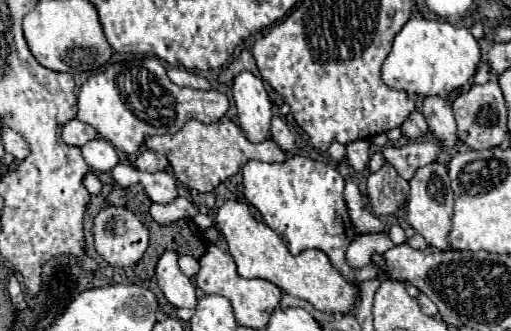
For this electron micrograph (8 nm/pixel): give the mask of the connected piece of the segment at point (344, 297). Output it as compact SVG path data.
M227 201L215 215L215 225L217 229L223 233L227 245L229 245L229 253L233 255L235 263L237 263L237 273L241 277L253 279L267 279L271 283L275 283L281 291L305 299L309 301L315 309L323 311L323 313L341 313L347 315L357 299L357 285L347 281L329 261L329 257L319 251L319 249L307 249L301 255L291 255L289 249L285 247L285 243L281 241L281 237L267 227L265 223L253 219L253 215L249 213L247 203L239 203L239 201Z

